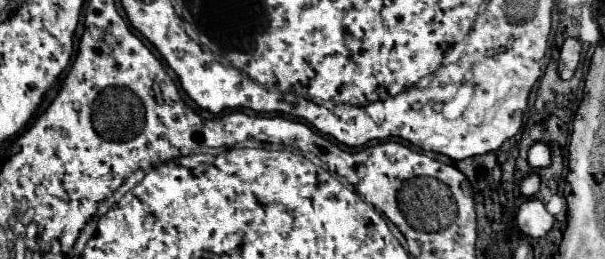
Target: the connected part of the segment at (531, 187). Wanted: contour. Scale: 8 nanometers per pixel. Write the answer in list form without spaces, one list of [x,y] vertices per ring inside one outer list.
[[[529,173],[529,175],[521,181],[519,191],[521,191],[523,197],[533,197],[533,195],[539,193],[539,187],[541,187],[541,179],[539,179],[539,175],[537,175],[537,173]]]

